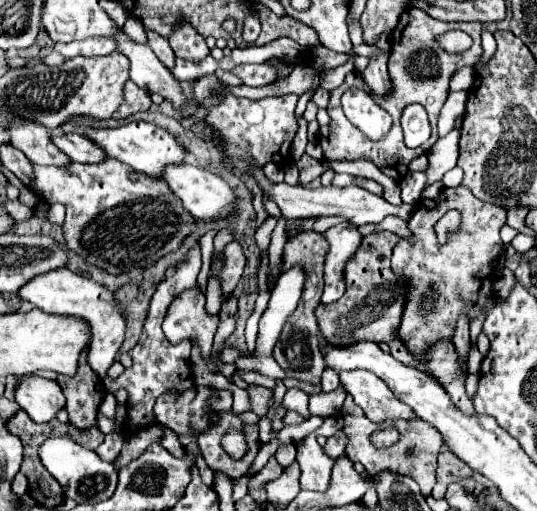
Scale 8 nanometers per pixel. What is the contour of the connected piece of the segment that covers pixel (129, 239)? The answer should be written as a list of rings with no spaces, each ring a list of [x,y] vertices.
[[[111,157],[97,165],[33,165],[31,191],[45,203],[65,205],[65,247],[107,273],[149,267],[169,251],[175,251],[195,231],[195,219],[183,209],[165,181],[137,173]]]

